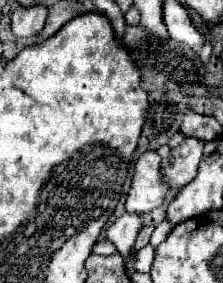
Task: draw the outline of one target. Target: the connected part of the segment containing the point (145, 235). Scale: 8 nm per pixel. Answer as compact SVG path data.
M144 226L144 228L140 230L140 234L138 234L138 238L136 238L136 244L134 244L134 250L132 250L132 258L136 256L136 252L138 252L140 248L144 248L144 246L150 242L152 230L154 230L154 226Z

